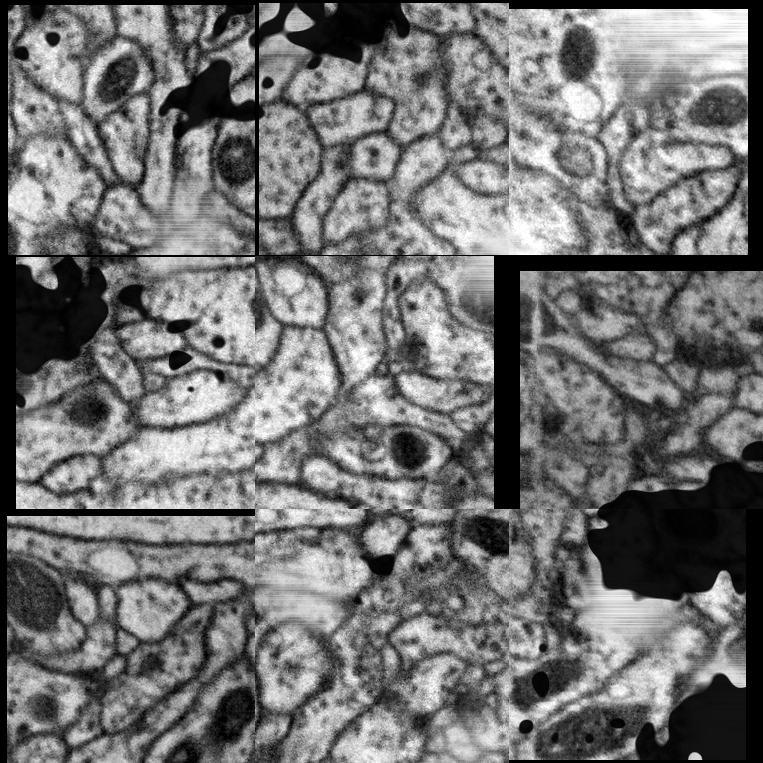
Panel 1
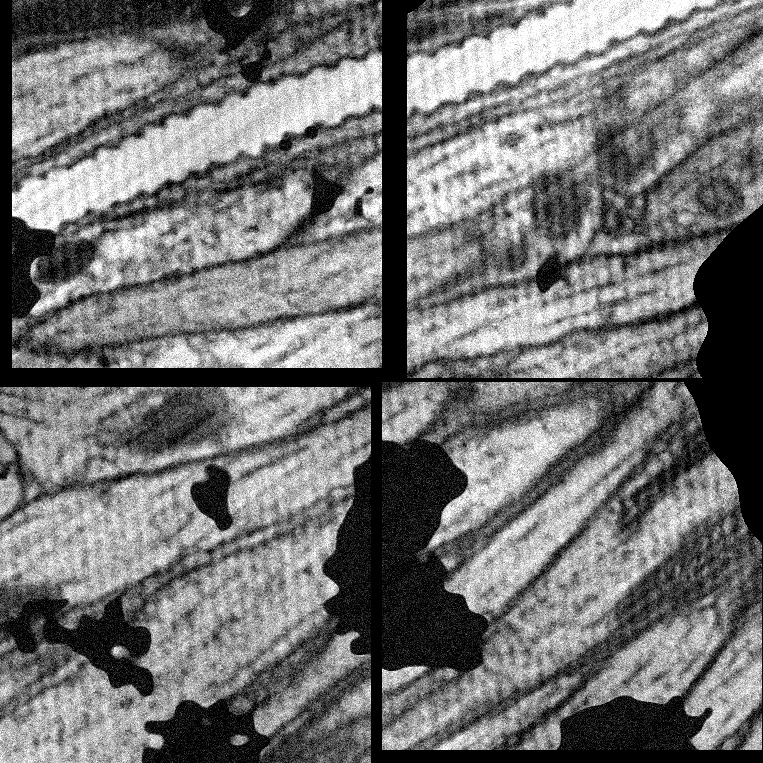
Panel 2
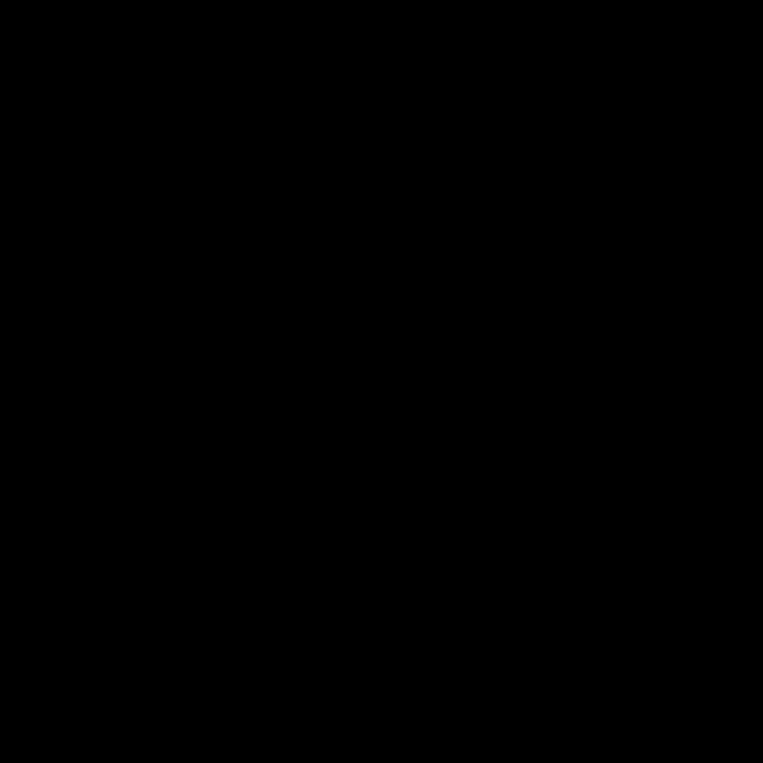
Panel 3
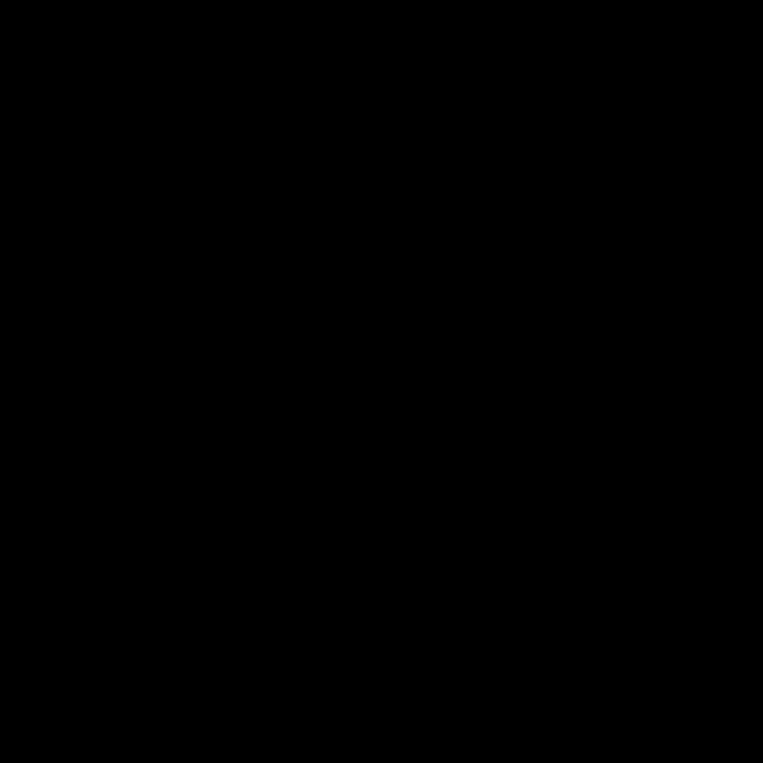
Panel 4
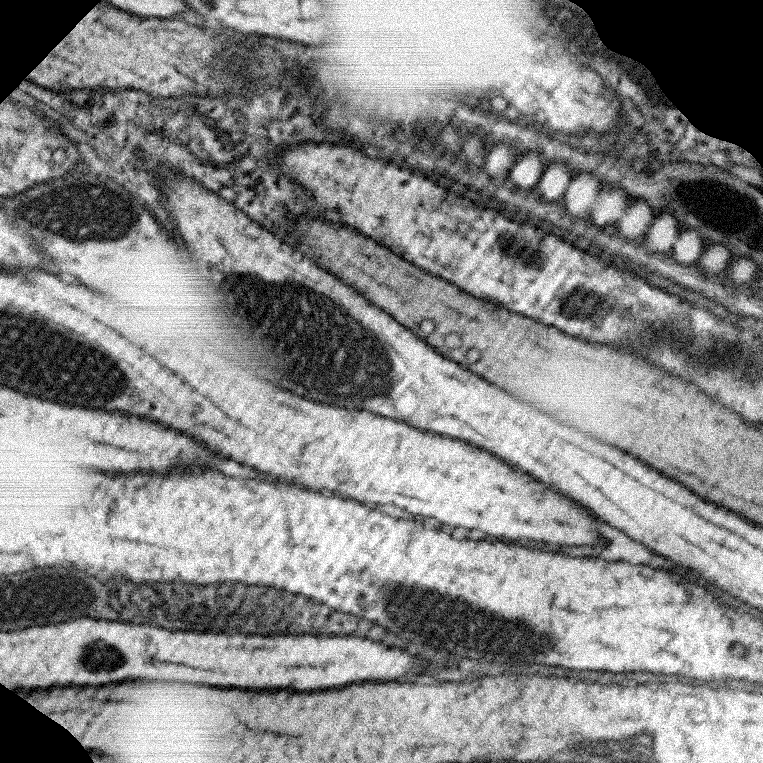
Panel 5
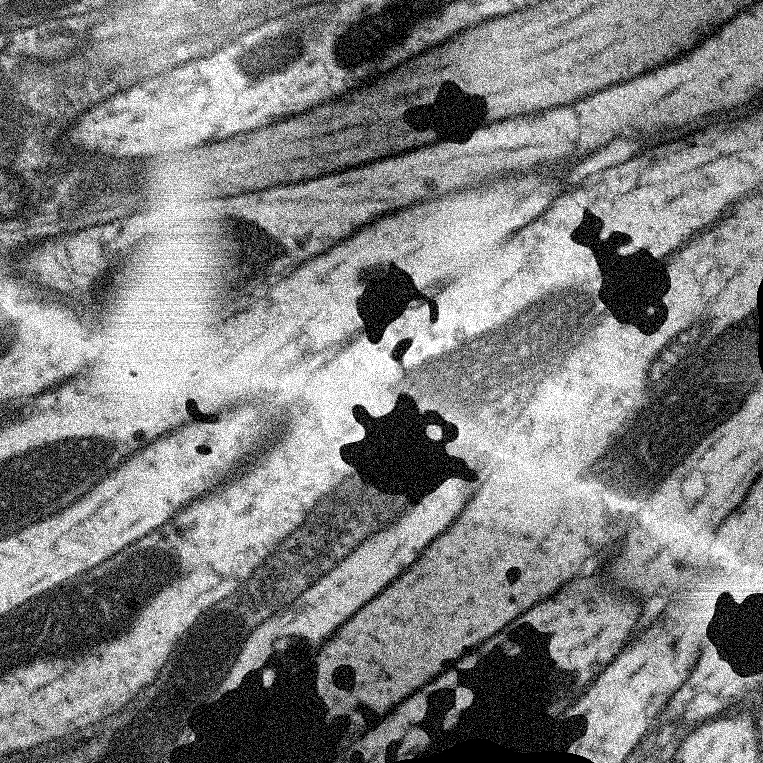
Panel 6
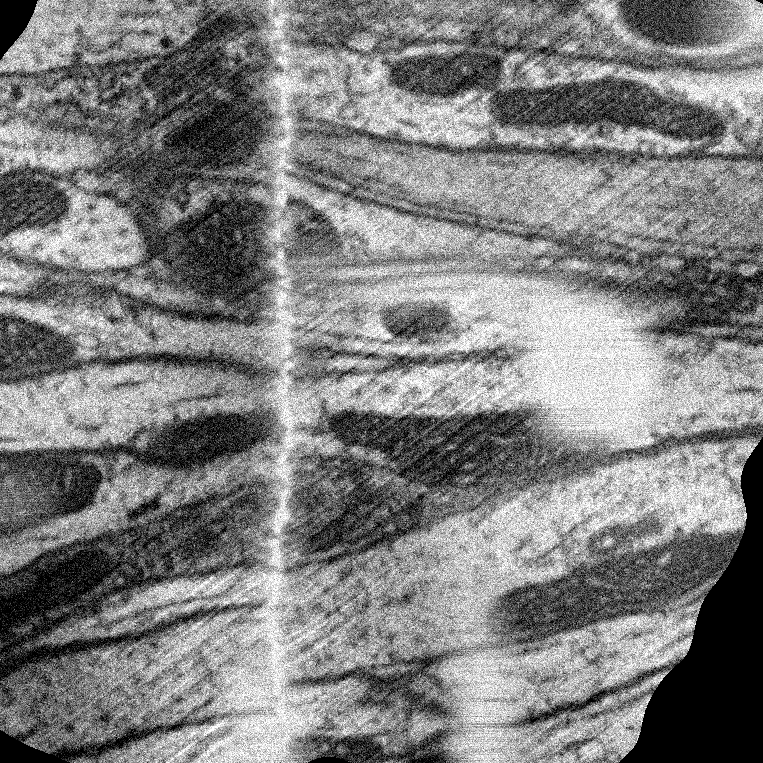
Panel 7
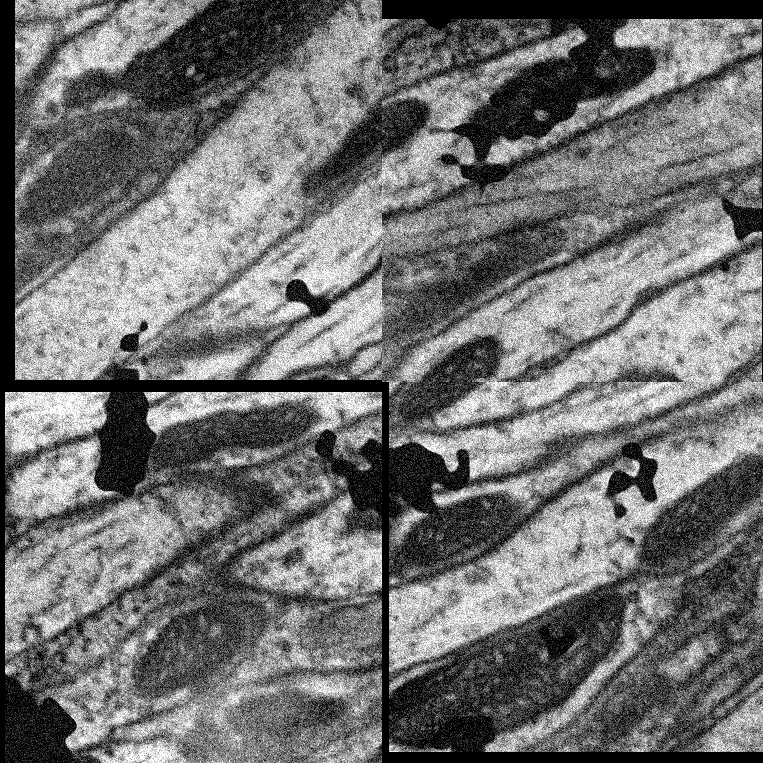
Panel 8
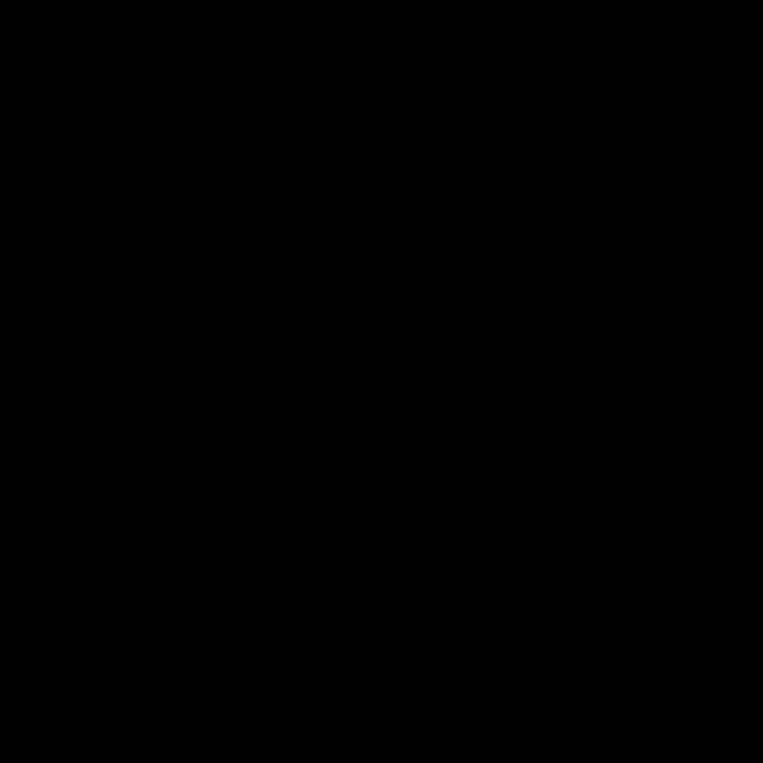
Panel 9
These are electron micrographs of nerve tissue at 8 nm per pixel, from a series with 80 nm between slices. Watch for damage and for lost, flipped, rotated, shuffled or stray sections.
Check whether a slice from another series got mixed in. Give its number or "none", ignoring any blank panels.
1

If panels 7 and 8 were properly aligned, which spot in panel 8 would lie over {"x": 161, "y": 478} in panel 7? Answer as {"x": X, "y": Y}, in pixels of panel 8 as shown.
{"x": 677, "y": 575}

